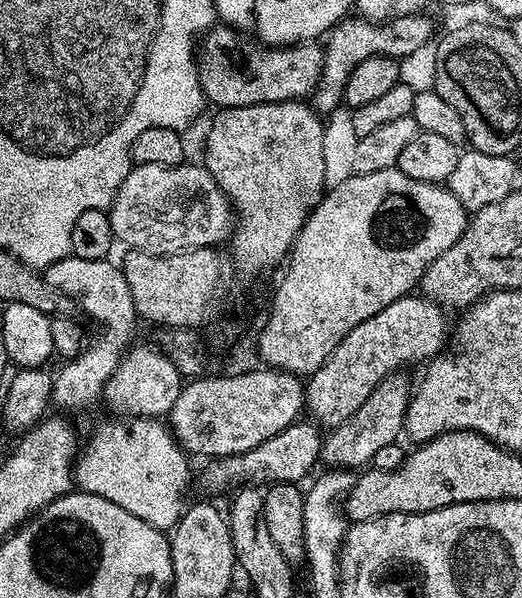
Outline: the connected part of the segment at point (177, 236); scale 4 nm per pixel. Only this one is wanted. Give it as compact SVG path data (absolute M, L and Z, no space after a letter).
M136 164L128 171L126 180L116 193L116 199L107 211L112 225L112 236L117 243L125 242L125 247L141 250L147 254L179 254L181 250L197 250L203 246L219 247L220 241L231 235L234 225L232 203L218 188L218 184L203 165L163 166L162 164Z

